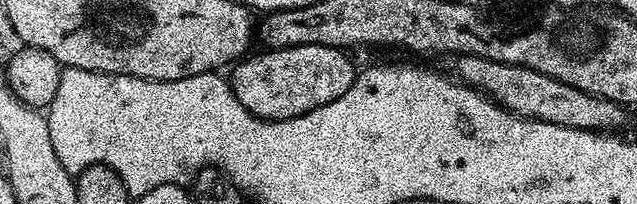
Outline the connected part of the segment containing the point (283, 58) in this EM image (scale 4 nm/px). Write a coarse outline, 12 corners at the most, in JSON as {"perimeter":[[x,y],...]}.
{"perimeter":[[324,44],[263,50],[230,69],[262,120],[341,98],[357,67]]}

